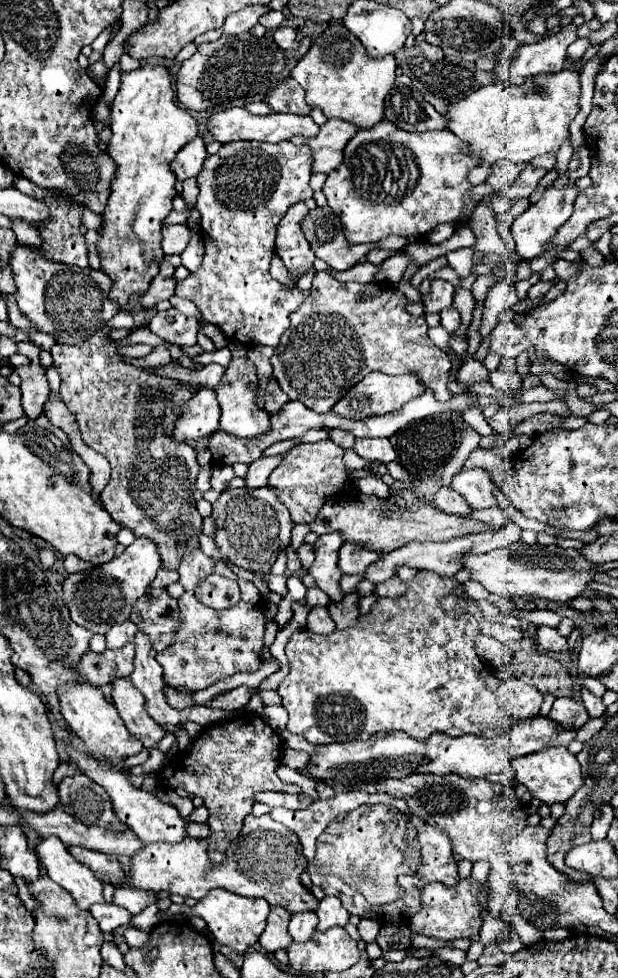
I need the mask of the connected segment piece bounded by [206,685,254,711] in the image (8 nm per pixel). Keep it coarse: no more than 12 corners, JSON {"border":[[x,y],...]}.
{"border":[[240,685],[226,691],[208,707],[236,711],[252,699],[252,687]]}

